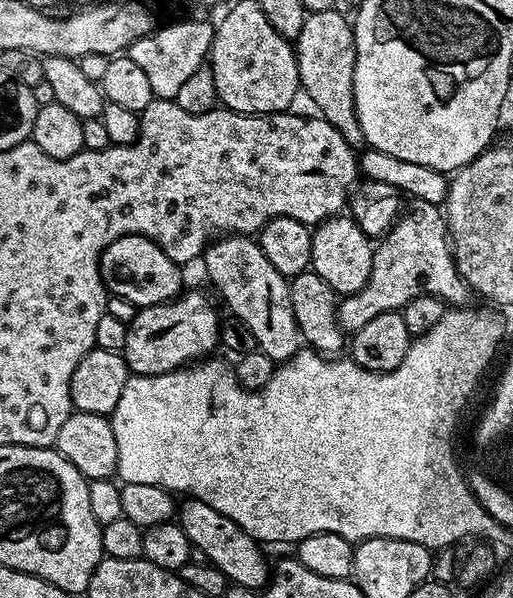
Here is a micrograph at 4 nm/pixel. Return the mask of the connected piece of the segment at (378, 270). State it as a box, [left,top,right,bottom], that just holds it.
[339,199,469,335]

